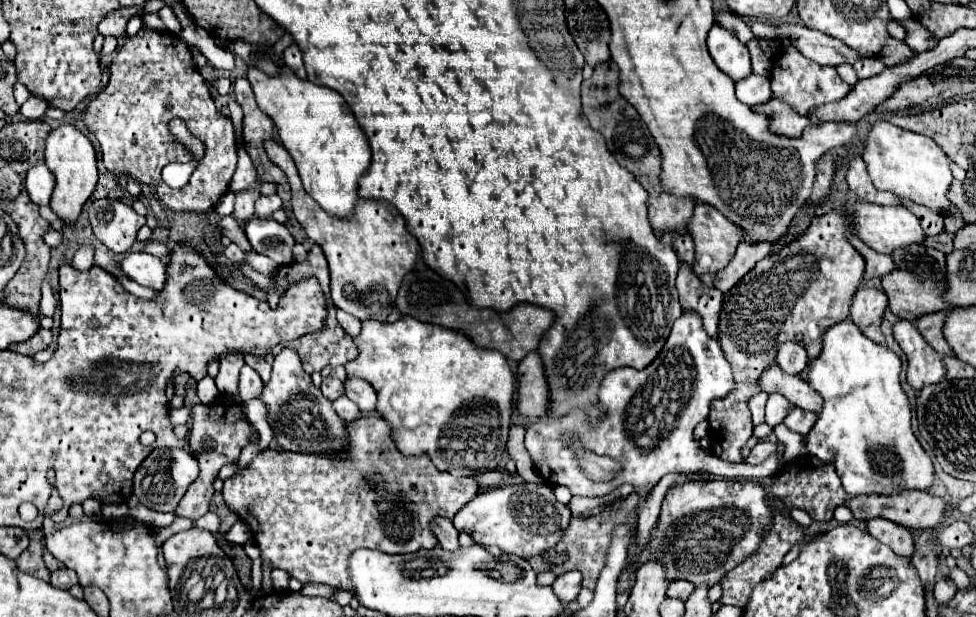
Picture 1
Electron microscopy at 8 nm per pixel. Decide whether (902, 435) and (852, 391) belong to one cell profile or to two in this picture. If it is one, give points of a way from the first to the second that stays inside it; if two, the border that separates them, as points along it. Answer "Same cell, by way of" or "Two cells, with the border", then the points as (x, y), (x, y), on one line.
Same cell, by way of (878, 405)

